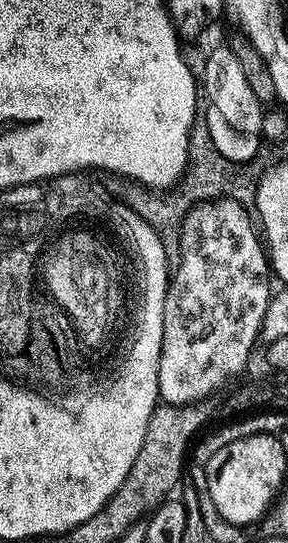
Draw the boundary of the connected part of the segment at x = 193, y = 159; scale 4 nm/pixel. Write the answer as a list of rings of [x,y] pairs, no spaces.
[[[203,120],[197,121],[192,127],[192,135],[188,141],[188,169],[185,170],[182,181],[171,192],[153,192],[139,182],[125,180],[119,176],[109,177],[106,190],[111,197],[123,206],[129,206],[150,228],[154,228],[162,240],[162,248],[169,260],[180,257],[180,228],[187,217],[188,211],[201,203],[223,199],[220,193],[220,181],[222,179],[222,155],[216,147],[216,139],[213,131]]]

